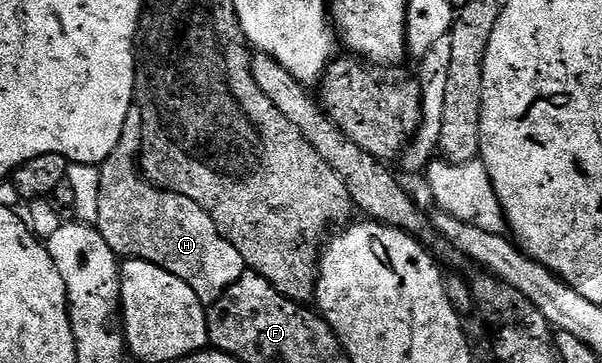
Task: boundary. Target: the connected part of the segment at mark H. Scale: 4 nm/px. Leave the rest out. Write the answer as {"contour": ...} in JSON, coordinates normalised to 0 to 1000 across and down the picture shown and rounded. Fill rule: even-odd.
{"contour":[[[221,287],[194,408],[164,457],[168,554],[161,570],[161,628],[193,708],[234,713],[274,738],[307,771],[339,840],[350,840],[409,752],[405,711],[331,562],[299,532],[256,512],[238,488],[228,416],[236,364],[238,311]]]}

